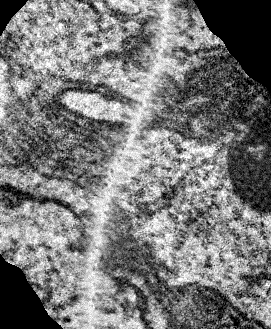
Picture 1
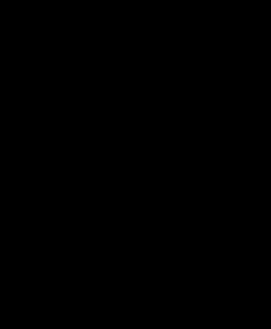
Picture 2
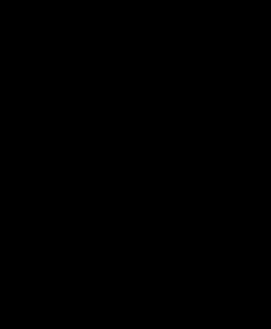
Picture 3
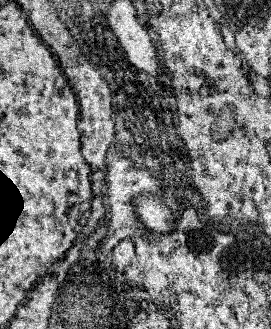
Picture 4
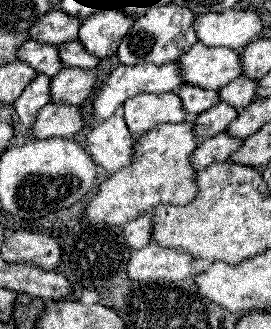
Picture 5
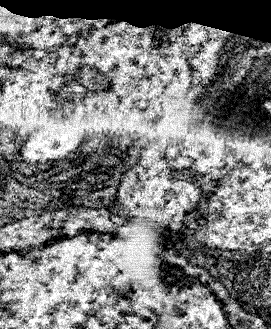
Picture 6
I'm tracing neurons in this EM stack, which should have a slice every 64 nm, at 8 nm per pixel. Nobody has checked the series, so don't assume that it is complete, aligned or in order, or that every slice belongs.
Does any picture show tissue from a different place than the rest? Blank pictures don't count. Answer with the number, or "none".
5

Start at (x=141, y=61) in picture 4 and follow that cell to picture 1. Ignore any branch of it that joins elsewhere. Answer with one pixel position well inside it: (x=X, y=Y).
(x=91, y=104)

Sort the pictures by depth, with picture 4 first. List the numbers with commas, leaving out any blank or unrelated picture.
4, 6, 1

